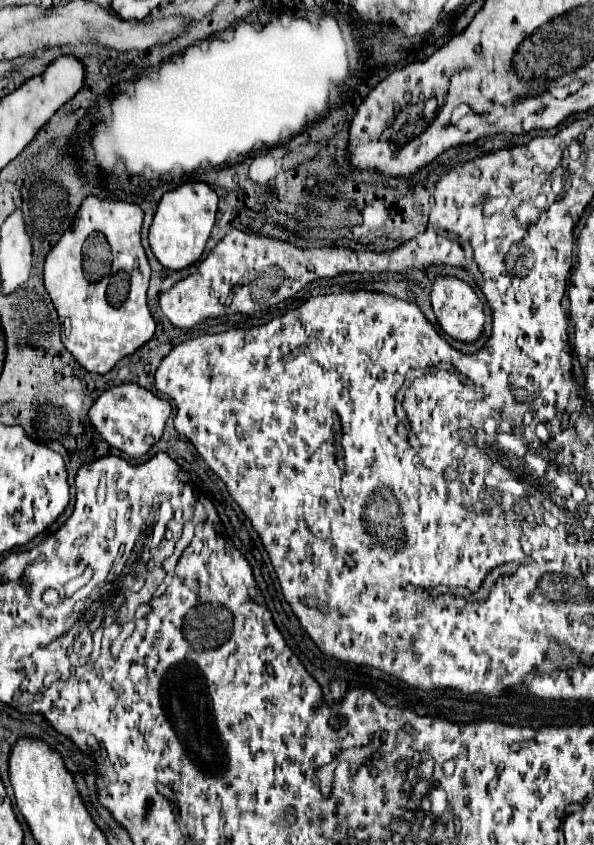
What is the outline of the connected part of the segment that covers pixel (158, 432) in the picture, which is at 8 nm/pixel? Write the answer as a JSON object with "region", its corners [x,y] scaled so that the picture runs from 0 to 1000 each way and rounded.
{"region":[[[219,452],[219,454],[202,454],[175,462],[168,471],[152,480],[148,492],[155,504],[165,504],[168,517],[189,530],[199,530],[215,540],[232,542],[232,540],[242,540],[269,521],[286,488],[290,488],[290,480],[283,473],[273,473],[259,469],[253,462]]]}

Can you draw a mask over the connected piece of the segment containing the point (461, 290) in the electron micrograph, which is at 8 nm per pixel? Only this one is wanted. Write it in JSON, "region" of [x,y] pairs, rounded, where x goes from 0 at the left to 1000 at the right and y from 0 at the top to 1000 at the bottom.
{"region":[[[744,327],[727,338],[727,364],[744,391],[771,405],[801,405],[815,391],[815,367],[801,346],[778,331]]]}

